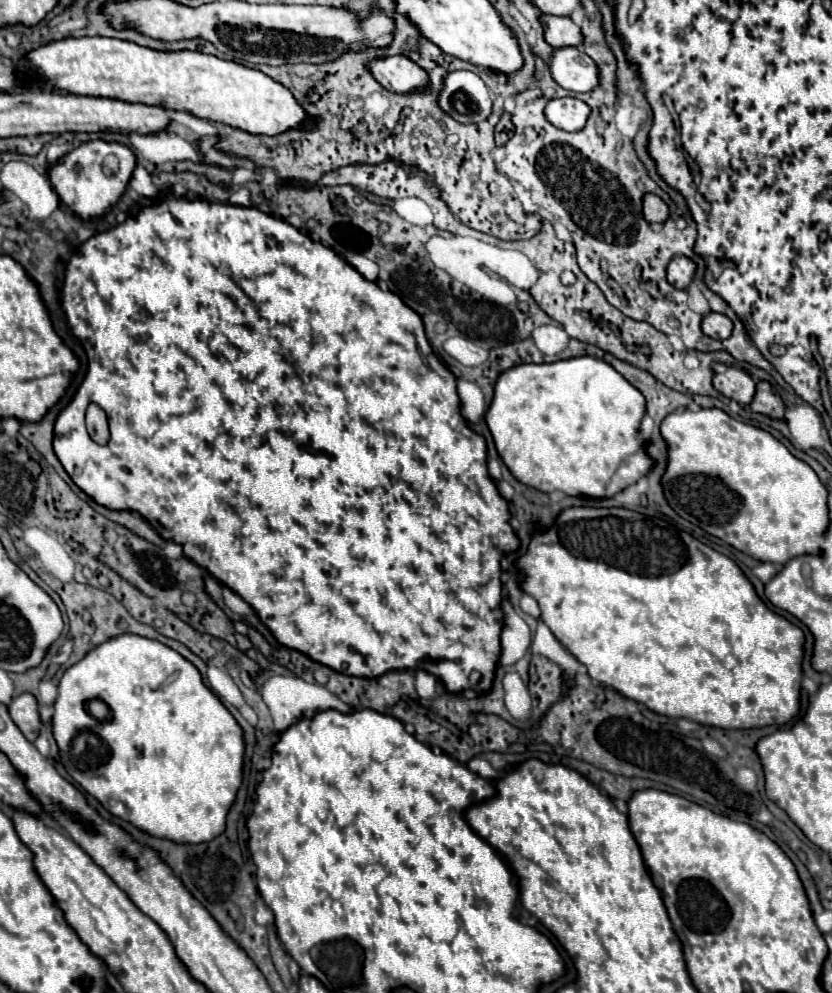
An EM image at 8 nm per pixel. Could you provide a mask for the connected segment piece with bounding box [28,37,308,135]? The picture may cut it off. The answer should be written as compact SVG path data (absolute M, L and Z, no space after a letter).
M66 37L30 51L28 59L32 71L44 77L48 87L68 89L74 95L170 107L254 135L278 135L308 123L308 115L284 85L236 61L198 51L156 51L122 39Z

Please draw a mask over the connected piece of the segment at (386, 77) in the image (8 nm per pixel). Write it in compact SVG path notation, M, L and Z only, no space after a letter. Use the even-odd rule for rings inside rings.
M404 55L374 59L370 71L380 85L394 93L422 93L430 85L428 73Z

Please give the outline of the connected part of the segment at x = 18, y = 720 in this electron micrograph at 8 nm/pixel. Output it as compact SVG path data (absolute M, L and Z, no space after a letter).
M30 693L18 695L18 697L12 699L8 711L10 711L12 721L14 721L14 723L18 725L18 729L22 731L22 735L24 735L30 743L34 743L34 739L38 737L38 731L40 731L40 727L42 727L36 697L30 695Z

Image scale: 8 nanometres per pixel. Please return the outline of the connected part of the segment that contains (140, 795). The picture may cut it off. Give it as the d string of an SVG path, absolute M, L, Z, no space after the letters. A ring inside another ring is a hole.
M124 633L118 635L106 643L102 643L100 647L96 647L94 651L90 651L80 663L72 665L64 675L62 681L58 685L58 699L54 703L54 739L60 747L60 759L64 769L68 771L68 775L84 789L88 791L94 799L100 801L100 805L132 823L136 829L152 835L152 837L160 837L160 839L168 839L168 841L176 841L180 845L198 845L200 841L212 841L212 837L218 837L220 833L224 833L226 829L226 815L236 799L236 793L242 785L242 773L244 773L244 733L240 729L240 725L236 723L236 719L230 715L230 711L220 703L220 699L204 685L200 671L188 661L184 659L180 653L176 653L174 649L170 649L168 645L162 645L160 641L154 639L146 639L140 635L132 635L132 633ZM92 699L100 699L110 707L110 719L106 721L98 721L96 717L92 717L88 713L88 701Z

